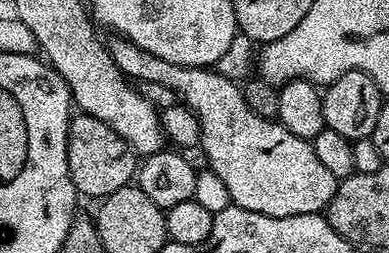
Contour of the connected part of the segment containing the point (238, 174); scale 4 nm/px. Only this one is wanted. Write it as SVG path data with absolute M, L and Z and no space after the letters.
M113 37L113 40L108 40L107 50L109 56L115 61L115 65L119 65L119 69L130 80L159 81L159 85L167 85L179 96L180 102L188 106L190 110L197 115L198 121L201 122L200 150L205 150L205 155L209 158L209 163L207 163L208 170L219 173L219 178L227 184L227 190L231 192L233 206L251 209L251 213L267 213L267 217L295 217L299 213L321 213L328 208L329 202L332 201L333 196L337 194L337 184L339 180L321 164L319 157L315 157L315 149L313 148L312 142L303 137L295 137L295 133L291 133L283 124L278 123L276 119L264 119L263 117L259 117L259 113L255 113L247 105L247 101L241 92L241 87L238 86L236 82L221 75L216 69L210 69L208 67L180 67L171 61L163 61L163 57L155 57L155 53L147 53L147 49L139 49L139 45L135 45L133 40L128 37Z

